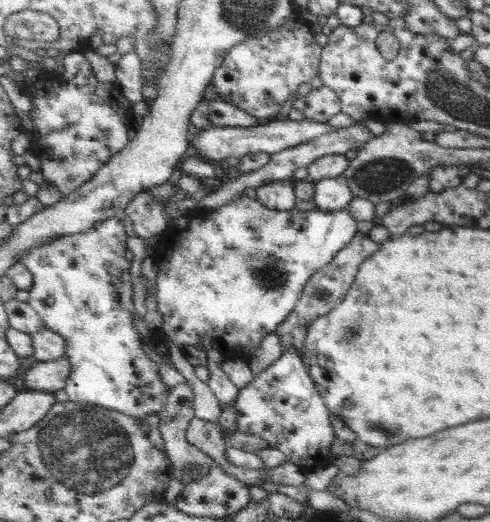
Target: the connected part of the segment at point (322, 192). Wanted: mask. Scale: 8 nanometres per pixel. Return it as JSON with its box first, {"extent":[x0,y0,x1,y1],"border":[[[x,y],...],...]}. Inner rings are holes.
{"extent":[314,175,355,210],"border":[[[344,175],[316,182],[314,202],[321,210],[348,209],[355,196]]]}

